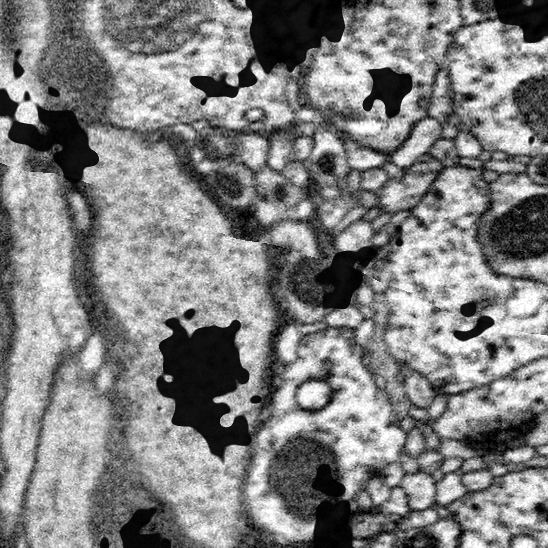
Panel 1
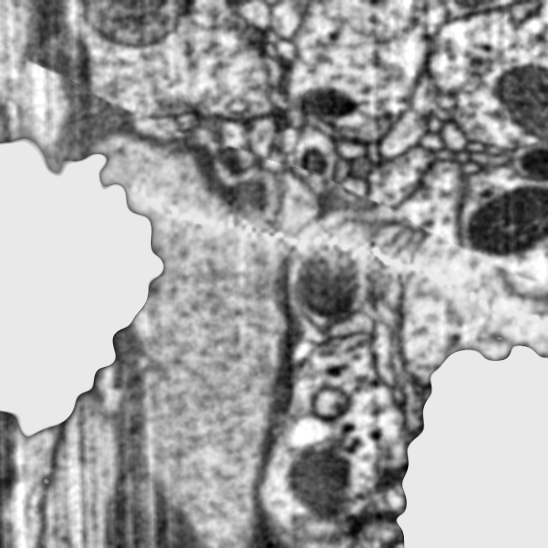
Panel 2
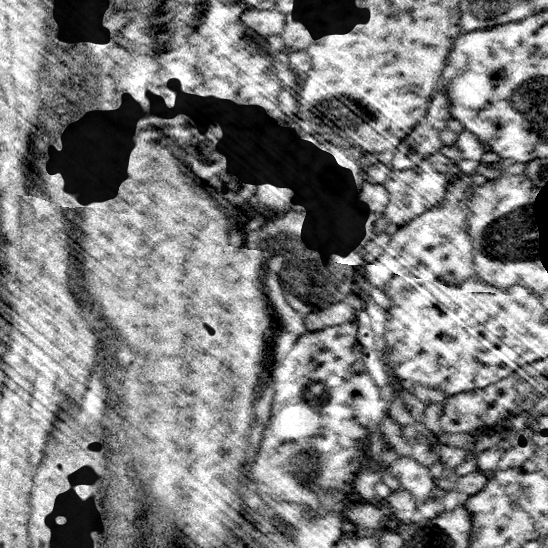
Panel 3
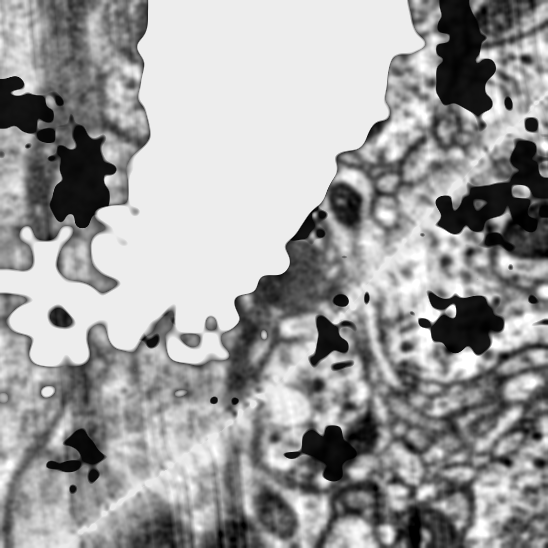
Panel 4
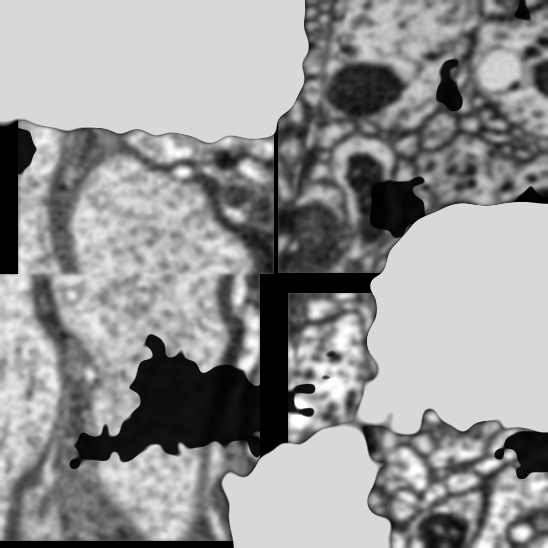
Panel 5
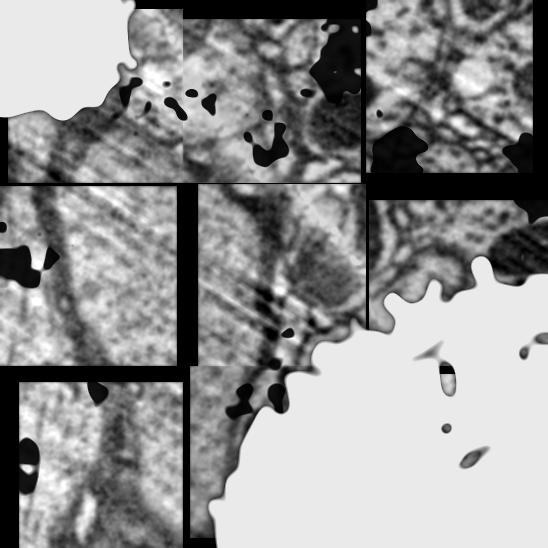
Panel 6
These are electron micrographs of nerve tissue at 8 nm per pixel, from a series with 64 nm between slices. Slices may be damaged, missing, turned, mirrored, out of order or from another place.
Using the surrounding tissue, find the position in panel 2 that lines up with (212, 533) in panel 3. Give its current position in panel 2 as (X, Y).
(227, 543)

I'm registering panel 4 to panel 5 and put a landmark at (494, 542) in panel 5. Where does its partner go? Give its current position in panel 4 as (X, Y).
(488, 537)

